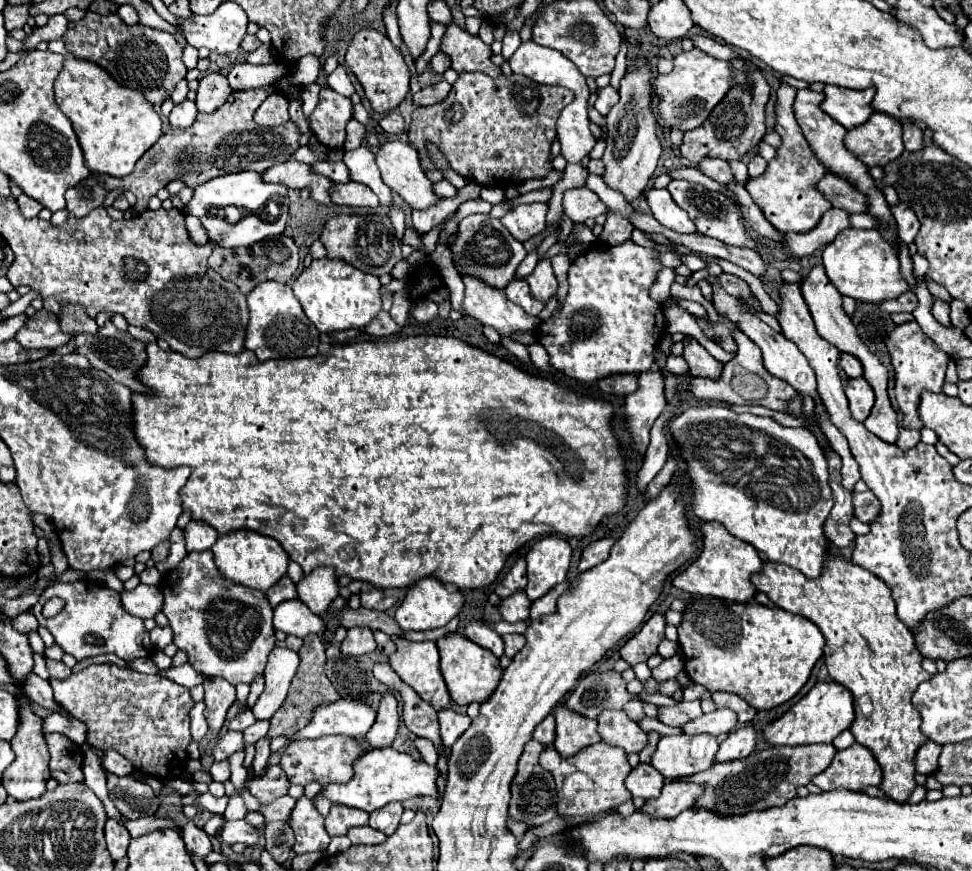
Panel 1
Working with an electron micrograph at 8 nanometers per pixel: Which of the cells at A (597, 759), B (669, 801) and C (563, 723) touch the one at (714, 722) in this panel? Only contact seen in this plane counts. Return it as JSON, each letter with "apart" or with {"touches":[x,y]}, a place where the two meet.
{"A":"apart","B":"apart","C":"apart"}

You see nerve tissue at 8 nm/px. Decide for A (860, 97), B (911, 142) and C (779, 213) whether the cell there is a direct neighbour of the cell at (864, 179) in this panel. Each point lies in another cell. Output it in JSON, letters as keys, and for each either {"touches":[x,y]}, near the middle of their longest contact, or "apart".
{"A":{"touches":[828,114]},"B":"apart","C":{"touches":[804,136]}}

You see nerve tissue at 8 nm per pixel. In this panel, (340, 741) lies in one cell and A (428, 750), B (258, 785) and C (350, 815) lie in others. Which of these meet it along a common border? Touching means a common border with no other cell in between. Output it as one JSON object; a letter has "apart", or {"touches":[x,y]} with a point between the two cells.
{"A":"apart","B":{"touches":[284,774]},"C":"apart"}

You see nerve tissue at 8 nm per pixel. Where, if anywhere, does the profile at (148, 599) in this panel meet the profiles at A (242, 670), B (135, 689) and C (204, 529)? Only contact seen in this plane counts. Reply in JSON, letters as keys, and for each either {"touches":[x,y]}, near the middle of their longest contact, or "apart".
{"A":{"touches":[163,597]},"B":"apart","C":"apart"}

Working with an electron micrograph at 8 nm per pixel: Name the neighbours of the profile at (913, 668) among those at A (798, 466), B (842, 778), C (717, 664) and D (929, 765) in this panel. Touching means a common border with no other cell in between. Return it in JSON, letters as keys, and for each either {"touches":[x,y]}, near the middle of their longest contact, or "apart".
{"A":{"touches":[799,570]},"B":{"touches":[874,757]},"C":{"touches":[809,620]},"D":{"touches":[915,754]}}

